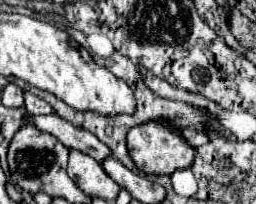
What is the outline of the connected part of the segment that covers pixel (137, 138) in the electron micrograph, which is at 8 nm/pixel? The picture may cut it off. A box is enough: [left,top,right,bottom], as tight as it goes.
[128,119,196,175]

